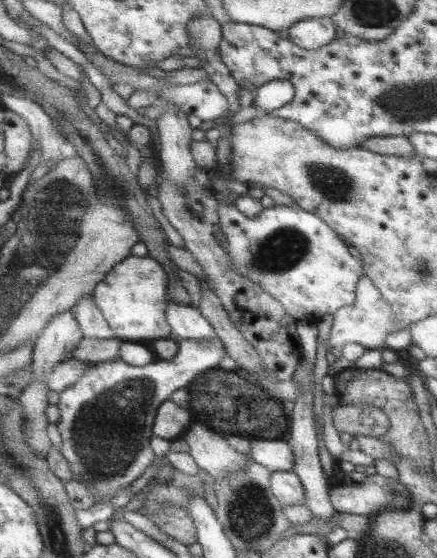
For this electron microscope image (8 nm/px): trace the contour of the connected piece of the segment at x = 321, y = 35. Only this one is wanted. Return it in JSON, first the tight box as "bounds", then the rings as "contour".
{"bounds":[289,17,337,50],"contour":[[[332,17],[303,19],[289,29],[289,38],[301,48],[317,50],[337,37],[337,25]]]}

